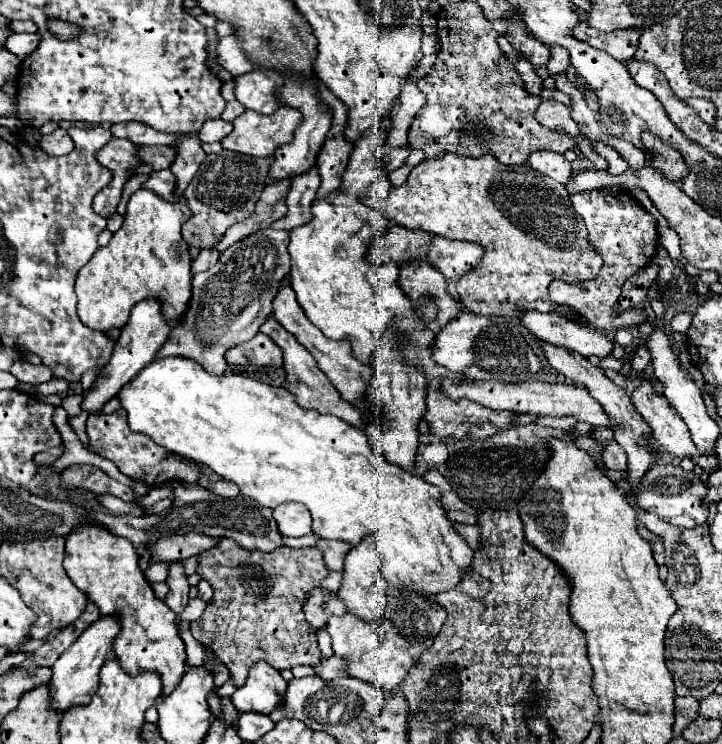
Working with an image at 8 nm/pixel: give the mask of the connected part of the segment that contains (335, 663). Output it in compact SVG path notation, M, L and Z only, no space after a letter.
M335 655L329 658L321 658L321 663L315 666L315 672L319 678L329 682L335 678L348 676L345 672L345 662Z

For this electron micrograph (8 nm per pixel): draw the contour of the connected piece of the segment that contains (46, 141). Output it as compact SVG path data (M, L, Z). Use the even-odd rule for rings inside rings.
M57 128L55 132L41 136L39 148L49 156L65 156L73 150L73 140L69 138L65 128Z

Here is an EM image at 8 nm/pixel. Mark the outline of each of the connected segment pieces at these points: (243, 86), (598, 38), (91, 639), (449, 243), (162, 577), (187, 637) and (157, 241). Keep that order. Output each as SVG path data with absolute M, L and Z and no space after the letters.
M255 68L253 72L235 78L235 98L247 110L255 110L259 114L271 114L279 108L275 92L281 86L283 76L279 72Z
M585 20L579 22L577 28L573 28L573 36L579 38L581 42L591 44L597 50L603 50L607 54L611 54L617 60L631 60L635 50L637 50L637 42L639 42L639 32L635 30L627 30L627 32L613 32L613 34L603 34L593 30Z
M101 616L97 622L87 626L83 634L57 658L53 664L53 676L51 676L51 708L55 708L57 714L67 712L75 706L87 706L91 702L91 696L95 694L95 688L99 688L99 668L105 662L107 652L111 650L111 644L119 632L117 618Z
M435 236L427 248L425 260L445 278L455 280L475 268L475 264L479 264L479 256L483 256L479 244L467 244Z
M155 562L149 566L149 570L145 572L145 578L147 582L165 582L168 574L169 563L167 562Z
M189 626L181 628L181 640L185 642L185 650L187 650L187 664L189 668L195 668L195 666L205 666L205 656L203 656L203 646L191 636L189 632Z
M145 188L137 190L127 204L123 226L105 248L93 254L91 262L83 266L77 276L75 294L79 298L79 320L99 332L123 328L131 308L141 300L153 298L161 304L165 320L179 324L191 300L191 256L187 242L181 238L181 226L189 216L191 210L183 200L167 204L167 200Z

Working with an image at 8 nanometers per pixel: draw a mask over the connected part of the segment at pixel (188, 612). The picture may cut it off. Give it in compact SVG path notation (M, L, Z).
M193 598L193 600L189 600L185 610L177 618L183 620L183 622L193 622L203 614L203 610L205 610L205 602L201 598Z

